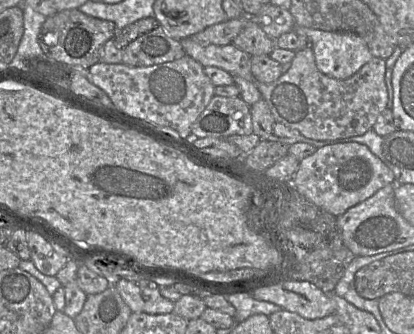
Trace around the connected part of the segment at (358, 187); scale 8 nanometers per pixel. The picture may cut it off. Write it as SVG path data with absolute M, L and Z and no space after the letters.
M356 142L318 148L315 153L299 162L292 182L304 198L336 217L392 183L397 181L386 164L366 145Z

